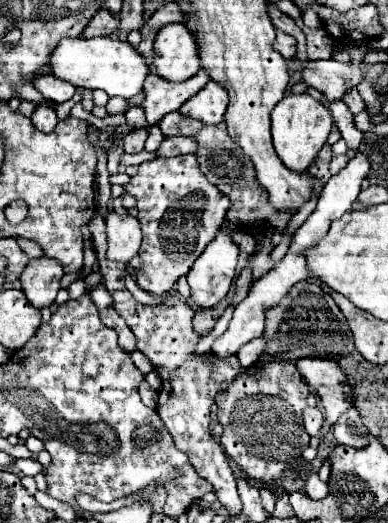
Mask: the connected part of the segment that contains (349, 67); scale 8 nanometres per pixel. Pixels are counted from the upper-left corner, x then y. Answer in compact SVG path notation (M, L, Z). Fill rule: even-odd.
M308 60L300 72L300 80L308 86L324 92L328 102L340 100L348 88L354 88L360 80L360 68L356 64L344 64L336 60Z

